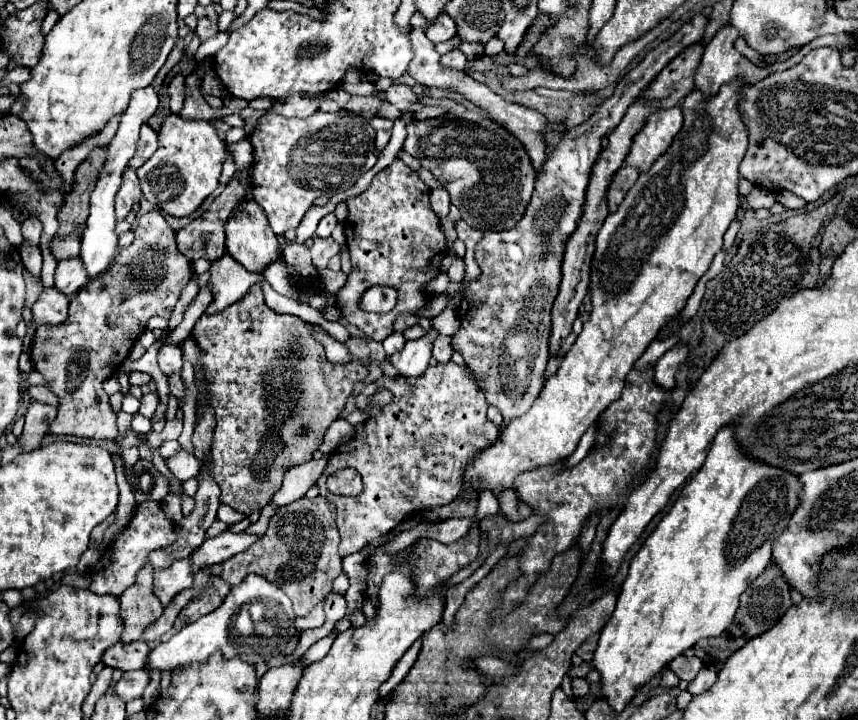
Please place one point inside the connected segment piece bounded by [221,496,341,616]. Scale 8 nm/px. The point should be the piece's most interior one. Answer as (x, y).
(298, 553)

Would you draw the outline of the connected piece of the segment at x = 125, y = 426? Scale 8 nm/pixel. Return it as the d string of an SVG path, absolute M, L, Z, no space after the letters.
M119 410L119 412L117 412L117 427L118 427L118 436L125 436L127 434L127 432L130 430L131 427L131 419L132 419L132 415L127 414L126 412Z

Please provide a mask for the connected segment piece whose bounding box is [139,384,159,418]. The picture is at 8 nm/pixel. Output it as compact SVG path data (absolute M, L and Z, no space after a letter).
M151 384L151 392L149 392L149 394L143 394L143 398L141 398L141 408L139 408L139 412L141 412L145 418L151 418L151 414L153 414L155 408L157 408L157 404L159 404L159 400L157 400L157 388L155 388L155 384Z

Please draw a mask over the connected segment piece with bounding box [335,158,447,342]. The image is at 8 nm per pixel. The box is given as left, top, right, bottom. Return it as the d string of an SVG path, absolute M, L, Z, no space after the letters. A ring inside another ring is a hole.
M397 158L375 174L365 192L345 200L349 216L343 226L353 270L345 286L335 294L335 300L343 318L375 342L383 342L393 332L393 322L399 314L415 314L431 302L425 284L441 272L441 262L447 256L447 240L437 214L429 206L429 194L431 190L417 173ZM375 284L391 286L399 294L395 308L387 314L371 314L359 308L363 292Z

